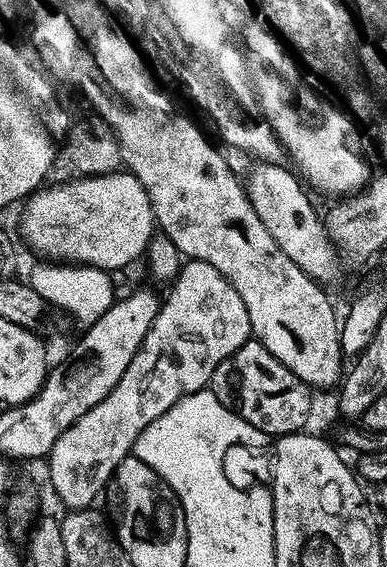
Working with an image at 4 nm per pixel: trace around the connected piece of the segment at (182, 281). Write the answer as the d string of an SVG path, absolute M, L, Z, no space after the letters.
M187 260L179 267L179 275L175 281L170 283L171 290L165 294L165 301L160 305L157 316L141 344L141 348L133 356L129 368L125 368L125 376L117 380L117 388L101 400L81 420L77 420L63 433L53 444L51 453L47 455L46 461L49 472L52 474L53 488L57 496L63 501L68 511L85 510L92 505L91 502L99 493L108 489L111 477L114 476L116 468L121 460L128 457L135 449L135 441L141 431L157 416L161 416L177 400L181 400L186 394L196 394L198 390L204 389L210 383L213 372L221 360L225 360L237 348L241 348L252 337L251 325L245 312L245 304L241 304L241 296L213 268L213 264Z

